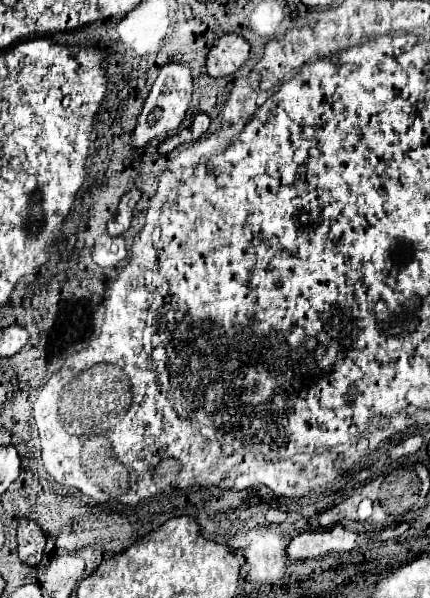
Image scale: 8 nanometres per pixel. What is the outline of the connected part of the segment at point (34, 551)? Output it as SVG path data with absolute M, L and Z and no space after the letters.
M21 519L17 525L17 541L19 541L19 559L25 565L37 565L43 555L45 535L43 531L29 519Z

